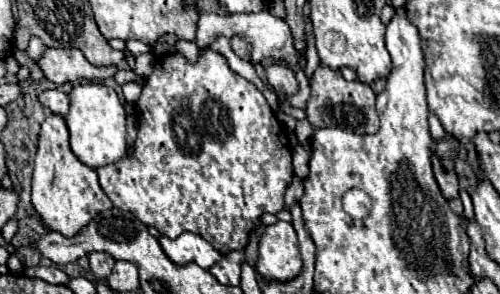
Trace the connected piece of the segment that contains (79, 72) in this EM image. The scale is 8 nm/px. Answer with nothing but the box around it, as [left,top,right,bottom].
[38,48,116,86]

